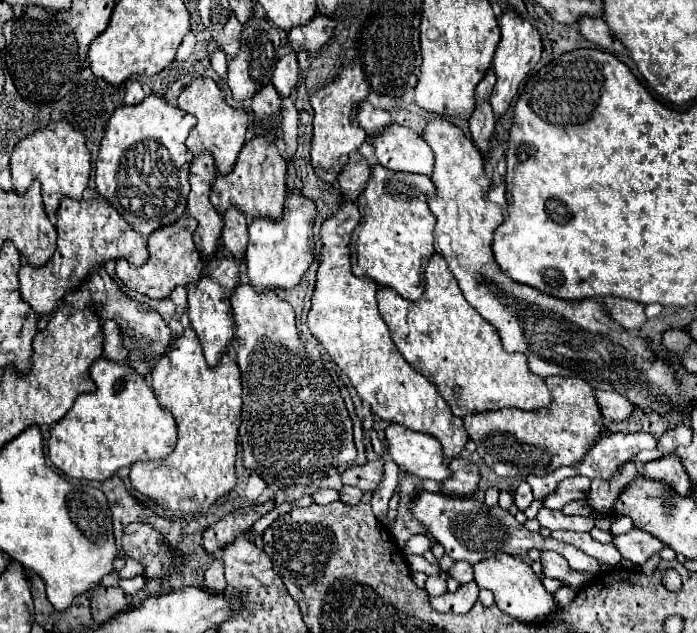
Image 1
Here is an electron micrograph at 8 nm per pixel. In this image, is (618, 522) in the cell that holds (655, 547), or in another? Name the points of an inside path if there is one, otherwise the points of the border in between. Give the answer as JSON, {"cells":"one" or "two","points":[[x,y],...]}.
{"cells":"two","points":[[614,536],[626,534],[627,532],[629,532],[629,530],[632,530],[634,527]]}

